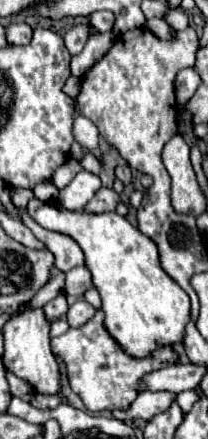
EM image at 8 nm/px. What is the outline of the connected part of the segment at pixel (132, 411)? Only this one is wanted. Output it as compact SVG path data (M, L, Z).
M143 391L137 395L137 399L131 403L131 407L127 411L113 411L113 417L115 419L145 419L149 421L151 417L167 411L167 407L171 407L171 403L175 403L177 395L171 395L167 391L157 391L157 393L151 393L151 391Z

